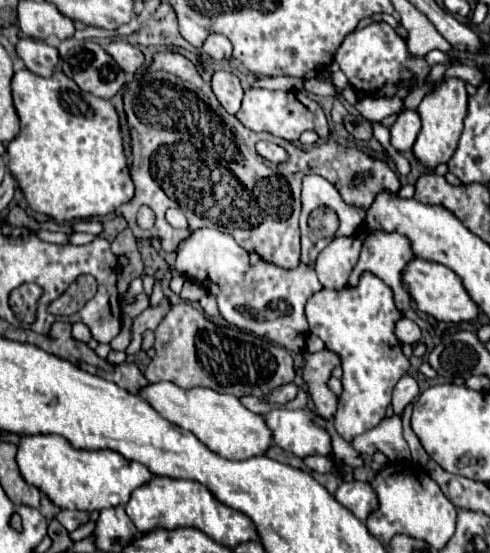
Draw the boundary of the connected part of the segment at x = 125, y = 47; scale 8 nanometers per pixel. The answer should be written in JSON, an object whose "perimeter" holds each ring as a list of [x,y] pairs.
{"perimeter":[[[125,39],[111,41],[105,51],[115,59],[115,63],[117,63],[127,75],[133,75],[133,73],[143,65],[143,53],[141,53],[135,45],[131,45],[129,41],[125,41]]]}

